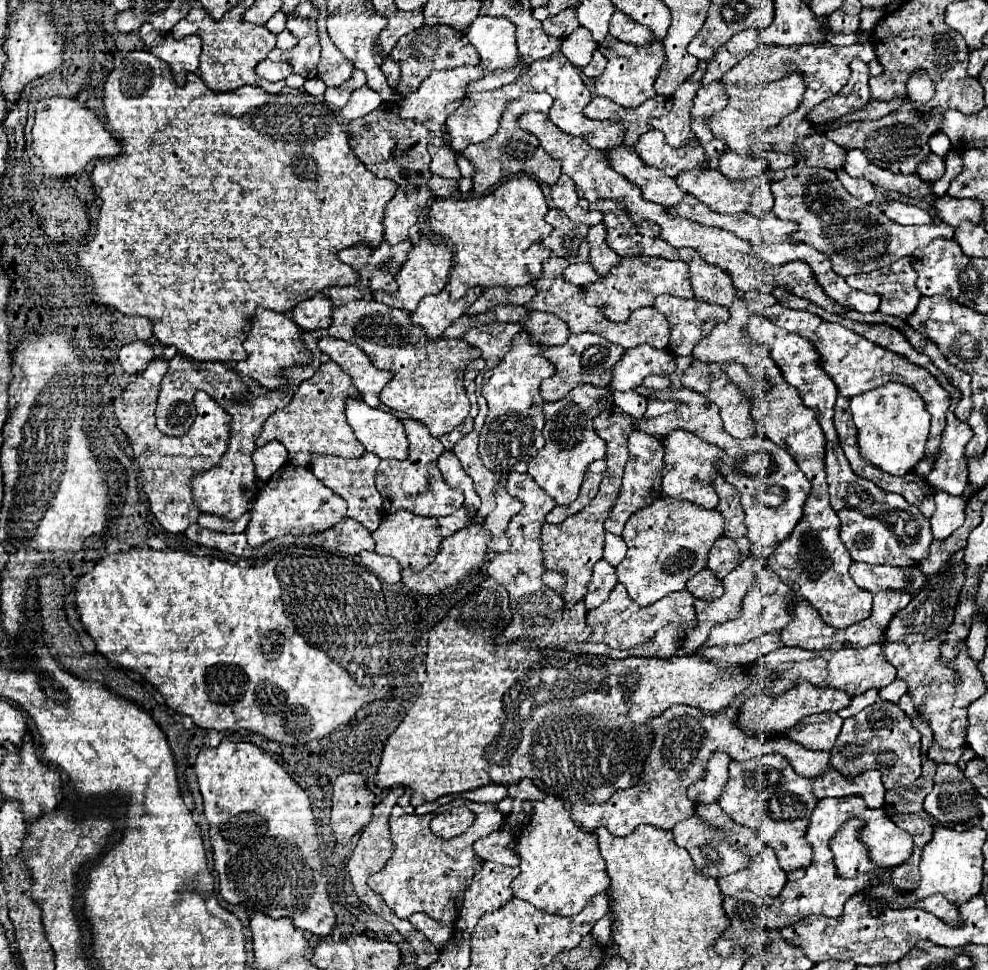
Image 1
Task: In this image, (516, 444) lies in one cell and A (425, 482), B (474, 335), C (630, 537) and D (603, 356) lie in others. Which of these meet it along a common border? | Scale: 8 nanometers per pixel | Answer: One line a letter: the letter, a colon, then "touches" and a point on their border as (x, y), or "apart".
A: apart
B: touches (509, 348)
C: apart
D: touches (546, 377)

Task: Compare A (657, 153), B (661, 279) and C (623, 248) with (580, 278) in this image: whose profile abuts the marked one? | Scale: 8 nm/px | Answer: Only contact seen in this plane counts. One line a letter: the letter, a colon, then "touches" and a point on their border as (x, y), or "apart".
A: apart
B: touches (592, 283)
C: apart

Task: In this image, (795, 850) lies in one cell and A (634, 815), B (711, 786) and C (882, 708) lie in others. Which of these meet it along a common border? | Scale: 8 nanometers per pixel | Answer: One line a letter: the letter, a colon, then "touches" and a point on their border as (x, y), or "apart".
A: touches (787, 759)
B: touches (726, 781)
C: touches (860, 773)

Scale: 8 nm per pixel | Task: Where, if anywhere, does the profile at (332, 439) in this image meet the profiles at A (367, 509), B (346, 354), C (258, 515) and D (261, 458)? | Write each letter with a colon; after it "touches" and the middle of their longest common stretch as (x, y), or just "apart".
A: touches (335, 455)
B: touches (348, 374)
C: touches (297, 466)
D: touches (279, 443)

